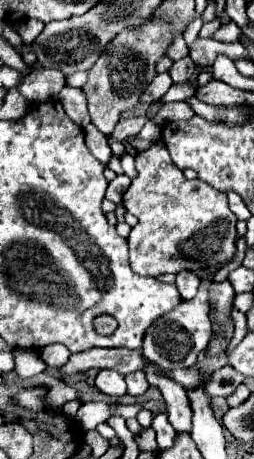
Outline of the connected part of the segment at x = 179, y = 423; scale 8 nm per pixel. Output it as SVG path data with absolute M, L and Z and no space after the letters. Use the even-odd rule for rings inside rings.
M148 370L146 378L152 386L160 388L168 406L168 420L174 426L174 430L178 434L190 434L192 432L192 408L190 408L190 400L184 388L176 386L176 382L172 382L170 378L156 374L156 370Z

